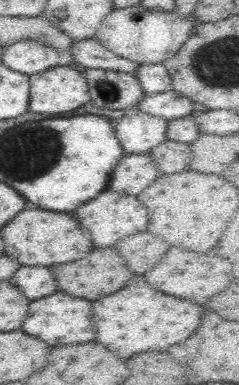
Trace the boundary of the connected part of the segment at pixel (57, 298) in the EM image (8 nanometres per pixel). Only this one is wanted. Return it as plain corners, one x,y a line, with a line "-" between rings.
55,292
51,296
45,296
41,300
31,302
27,318
21,328
29,336
41,338
43,342
47,342
51,346
95,340
95,326
91,322
91,302
83,300
83,298
67,296
67,293
64,292

